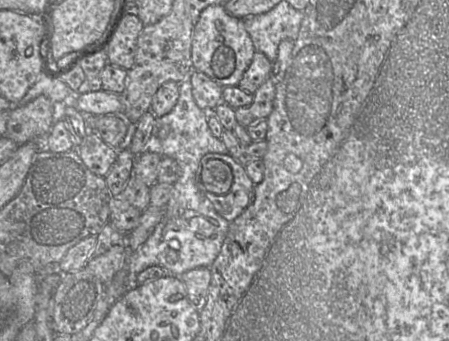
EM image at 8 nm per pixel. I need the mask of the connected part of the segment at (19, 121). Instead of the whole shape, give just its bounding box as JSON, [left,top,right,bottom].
[5,95,53,145]

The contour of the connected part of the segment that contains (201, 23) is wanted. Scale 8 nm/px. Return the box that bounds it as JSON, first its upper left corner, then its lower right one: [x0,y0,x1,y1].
[192,5,255,87]

